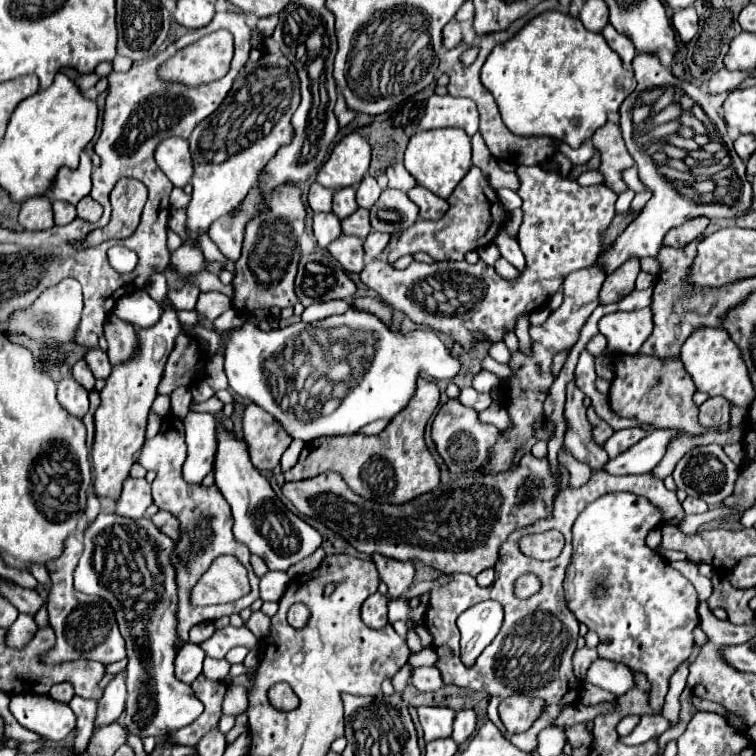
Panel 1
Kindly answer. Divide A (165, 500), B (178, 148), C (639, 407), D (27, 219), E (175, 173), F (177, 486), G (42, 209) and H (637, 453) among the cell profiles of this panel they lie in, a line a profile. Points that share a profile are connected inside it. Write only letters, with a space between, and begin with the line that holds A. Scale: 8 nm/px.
A F
B E
C
D G
H

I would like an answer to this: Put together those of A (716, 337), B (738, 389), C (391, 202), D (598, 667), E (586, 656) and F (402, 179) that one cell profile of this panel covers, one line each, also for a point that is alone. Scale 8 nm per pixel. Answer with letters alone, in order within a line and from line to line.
A B
C
D
E
F

